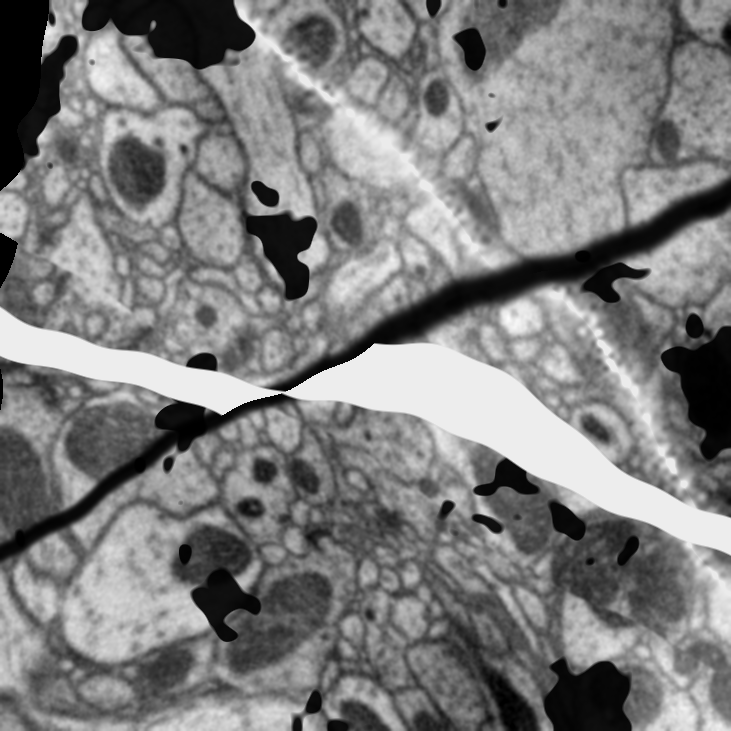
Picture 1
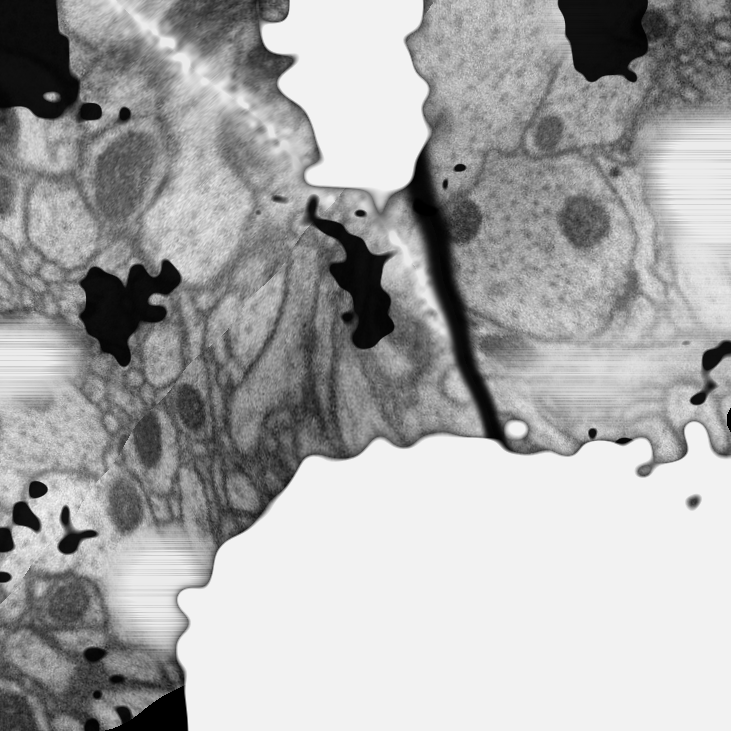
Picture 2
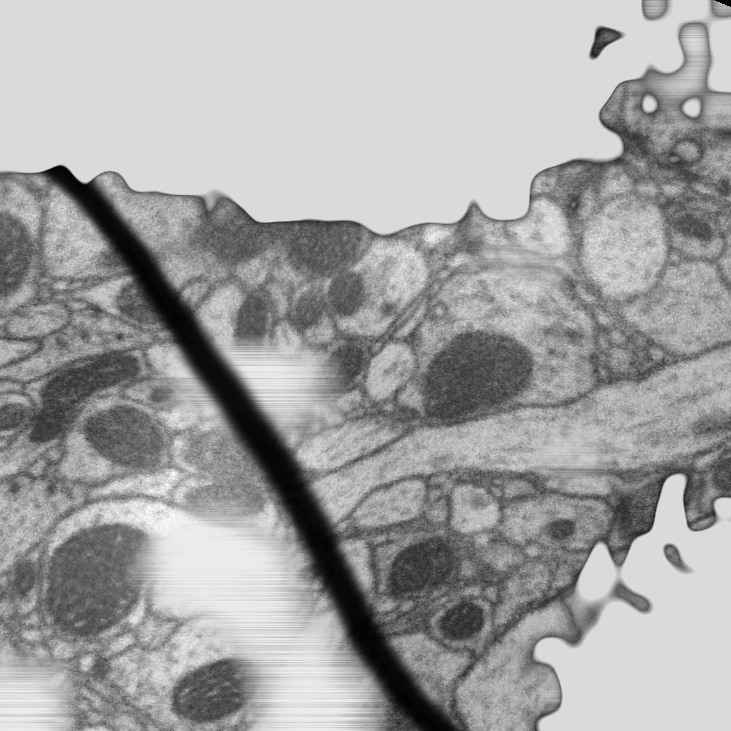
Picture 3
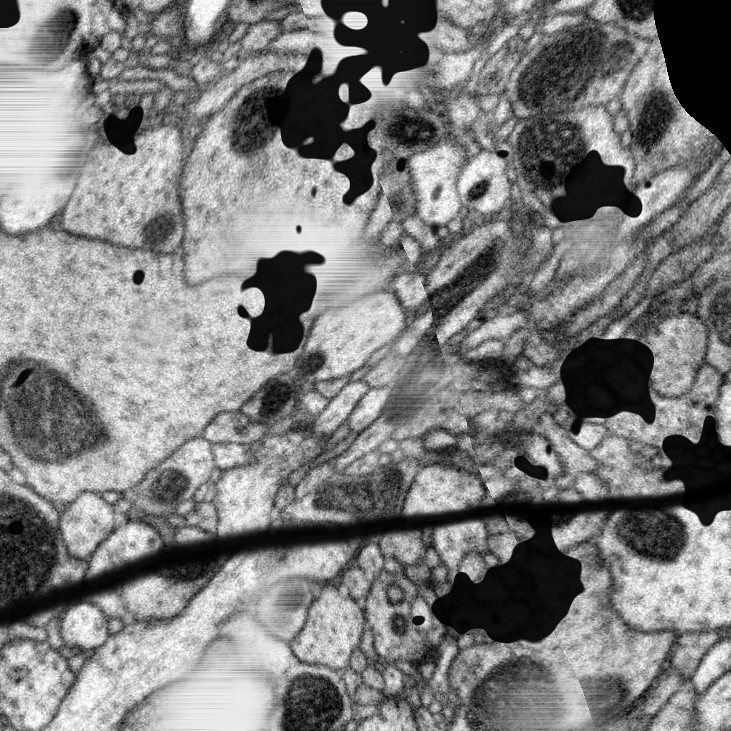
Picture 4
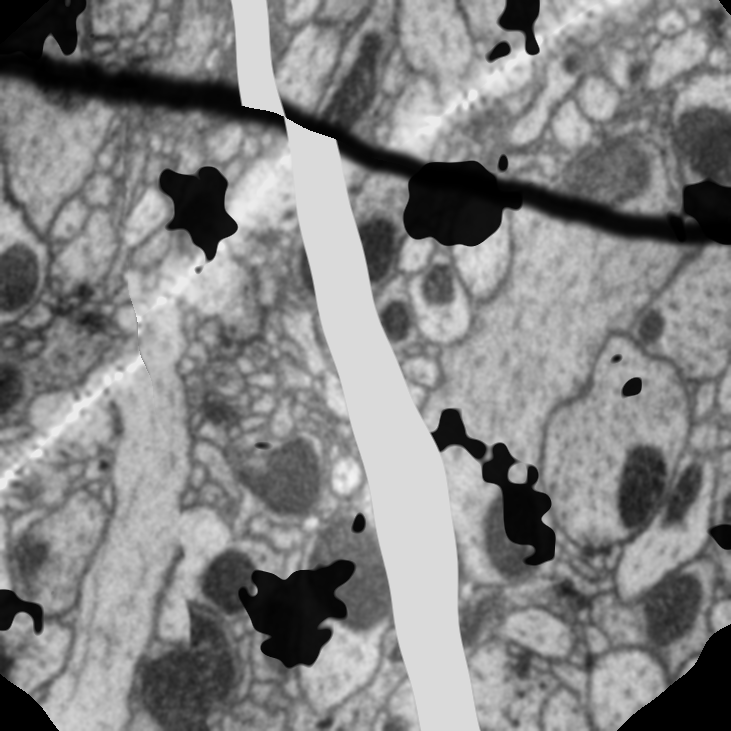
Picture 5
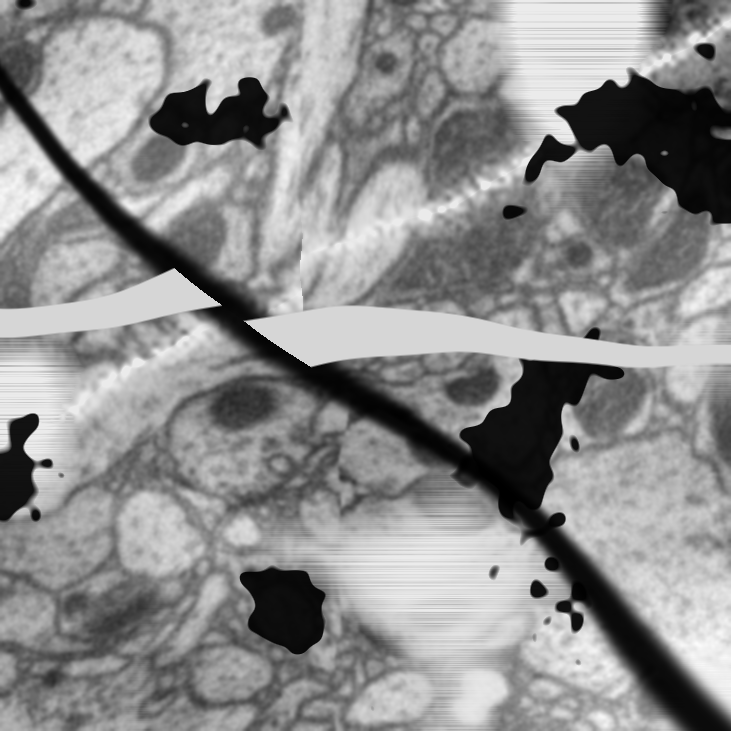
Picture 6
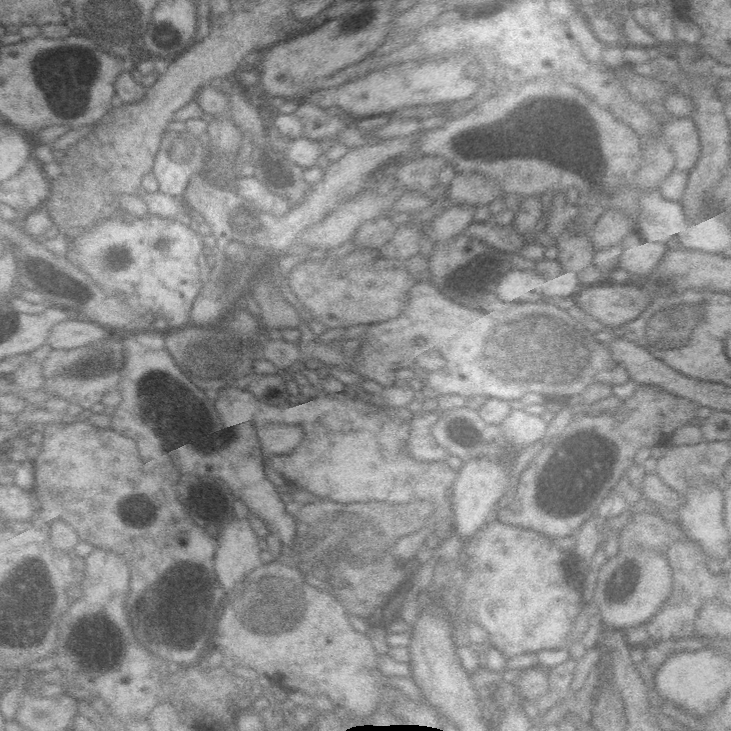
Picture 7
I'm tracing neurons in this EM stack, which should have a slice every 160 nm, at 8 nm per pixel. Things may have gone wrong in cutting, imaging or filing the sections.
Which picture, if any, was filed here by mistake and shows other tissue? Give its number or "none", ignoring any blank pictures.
7

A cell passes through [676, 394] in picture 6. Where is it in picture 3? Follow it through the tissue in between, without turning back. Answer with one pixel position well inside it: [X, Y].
[33, 322]

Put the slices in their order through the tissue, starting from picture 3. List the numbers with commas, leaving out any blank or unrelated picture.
3, 6, 2, 4, 1, 5

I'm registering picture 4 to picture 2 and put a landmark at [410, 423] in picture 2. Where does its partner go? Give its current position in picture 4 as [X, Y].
[487, 303]

